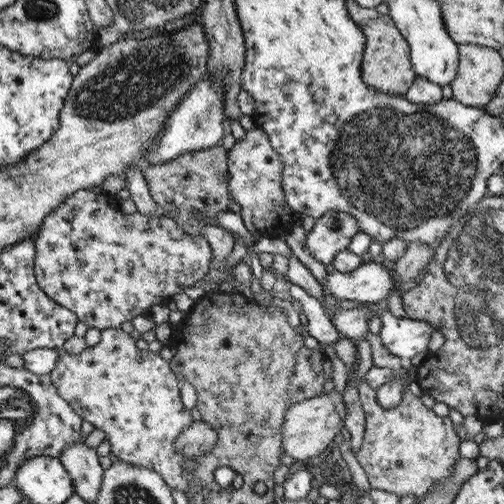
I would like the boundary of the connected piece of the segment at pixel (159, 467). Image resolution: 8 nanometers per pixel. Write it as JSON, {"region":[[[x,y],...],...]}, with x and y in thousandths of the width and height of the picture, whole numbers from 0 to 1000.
{"region":[[[232,653],[198,657],[196,679],[181,690],[171,688],[157,702],[137,702],[123,688],[111,692],[109,728],[95,740],[101,764],[113,784],[163,833],[208,861],[216,877],[218,897],[236,915],[258,923],[288,927],[312,937],[335,968],[359,974],[373,992],[371,954],[375,954],[375,907],[347,897],[343,875],[379,837],[377,812],[363,808],[355,792],[355,758],[347,742],[333,730],[333,718],[321,714],[313,700],[276,694],[256,663]]]}

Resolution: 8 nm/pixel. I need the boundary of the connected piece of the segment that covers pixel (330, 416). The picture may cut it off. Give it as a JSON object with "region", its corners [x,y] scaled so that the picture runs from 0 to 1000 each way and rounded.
{"region":[[[657,774],[569,808],[556,847],[556,875],[562,901],[581,909],[585,915],[633,905],[683,845],[681,833],[688,810],[681,804],[677,790],[677,782]]]}

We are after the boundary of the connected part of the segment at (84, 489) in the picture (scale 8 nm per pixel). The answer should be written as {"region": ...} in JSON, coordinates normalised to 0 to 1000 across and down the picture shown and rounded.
{"region":[[[161,859],[159,869],[151,877],[141,877],[141,883],[125,887],[113,907],[137,942],[147,980],[177,998],[190,992],[204,933],[188,891],[169,883],[169,873],[171,863]]]}

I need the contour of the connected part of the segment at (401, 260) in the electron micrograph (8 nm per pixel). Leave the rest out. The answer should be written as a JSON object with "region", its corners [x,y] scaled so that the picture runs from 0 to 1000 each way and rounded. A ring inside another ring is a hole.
{"region":[[[835,480],[808,484],[800,504],[780,522],[776,579],[786,575],[792,563],[804,563],[831,548],[831,536],[851,520],[851,510],[859,506],[859,494],[863,494],[863,484],[857,488],[835,484]]]}

